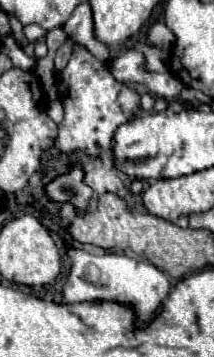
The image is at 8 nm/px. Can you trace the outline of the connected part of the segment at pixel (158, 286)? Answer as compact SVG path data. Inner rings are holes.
M69 248L71 258L71 272L67 276L63 298L67 304L75 302L93 302L93 300L107 300L117 304L127 304L135 310L135 328L145 326L151 322L153 314L161 306L163 298L169 294L169 280L167 276L149 262L135 260L123 254L103 254L93 256L83 250Z

